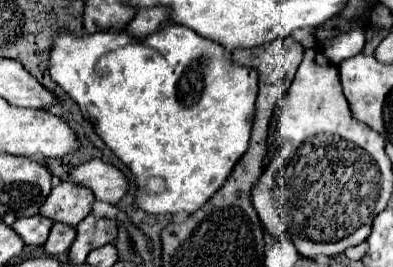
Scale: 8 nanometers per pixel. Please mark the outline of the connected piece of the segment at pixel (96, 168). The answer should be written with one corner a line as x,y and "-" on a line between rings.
89,160
79,164
71,170
71,180
91,188
95,198
107,204
117,204
129,190
127,176
103,160

